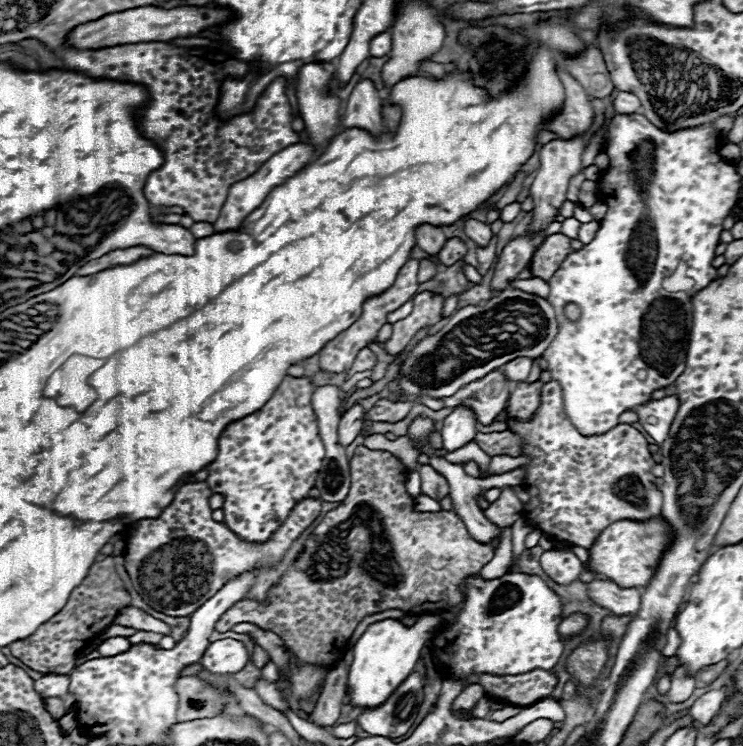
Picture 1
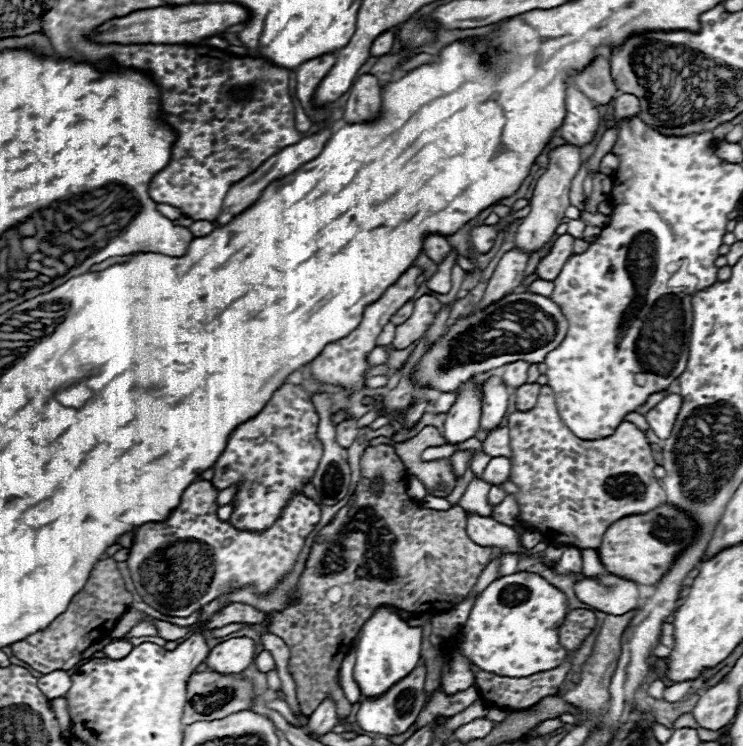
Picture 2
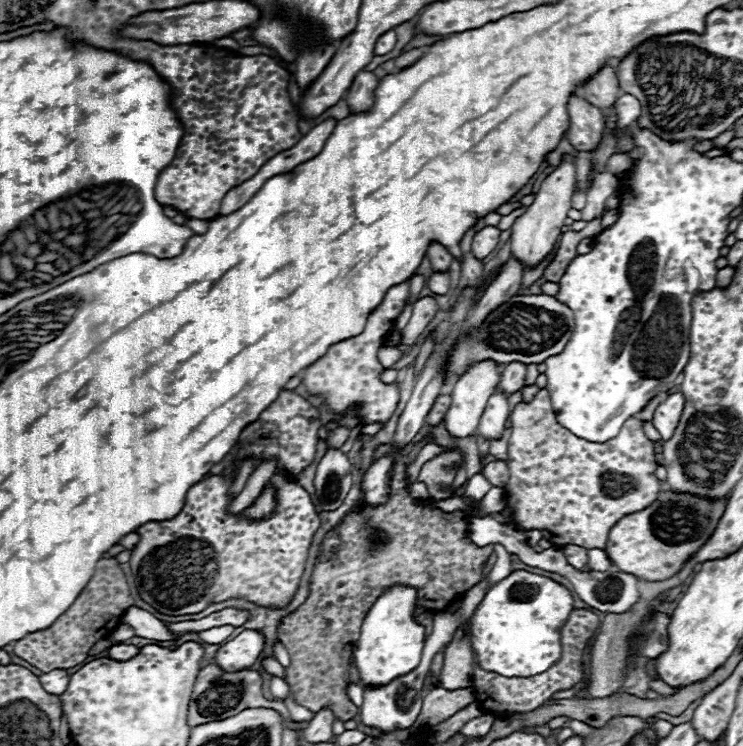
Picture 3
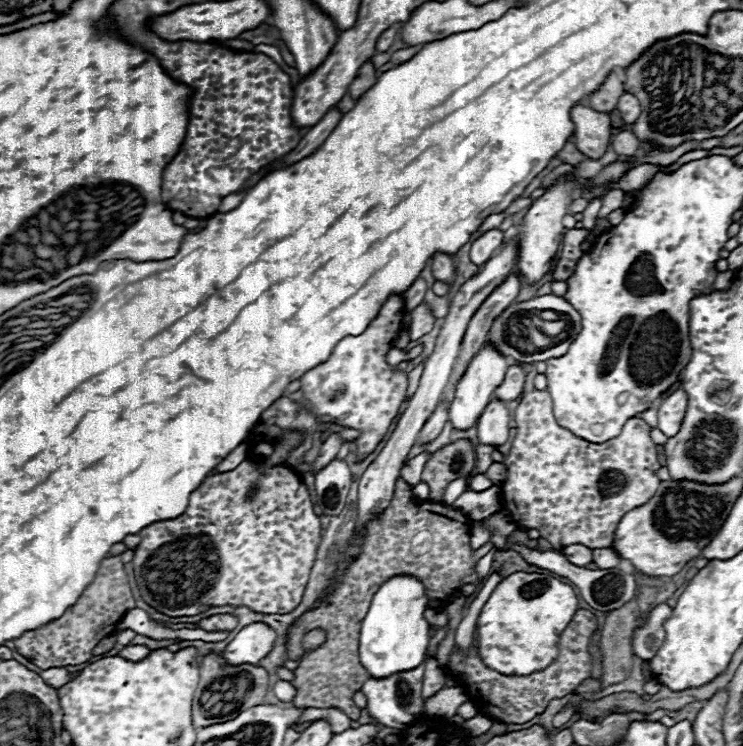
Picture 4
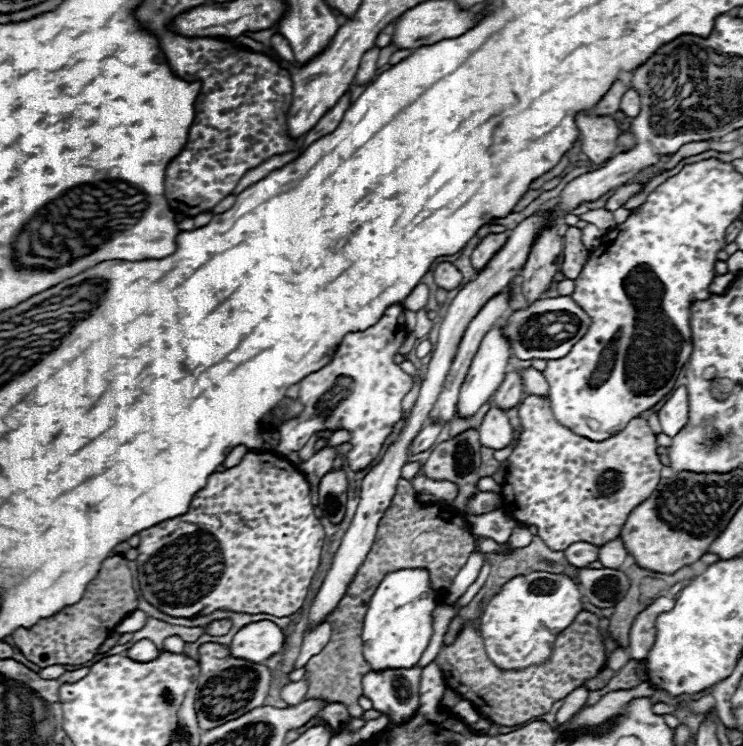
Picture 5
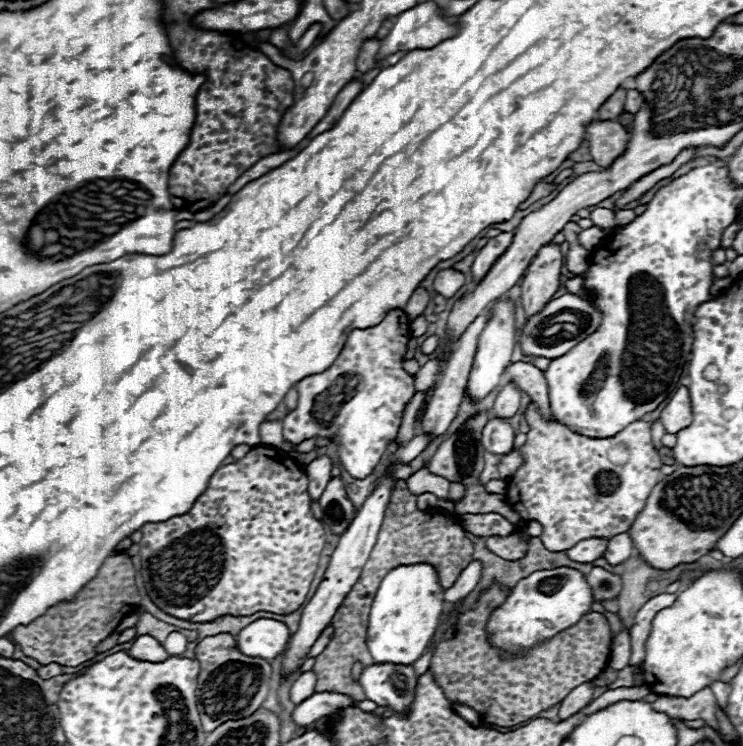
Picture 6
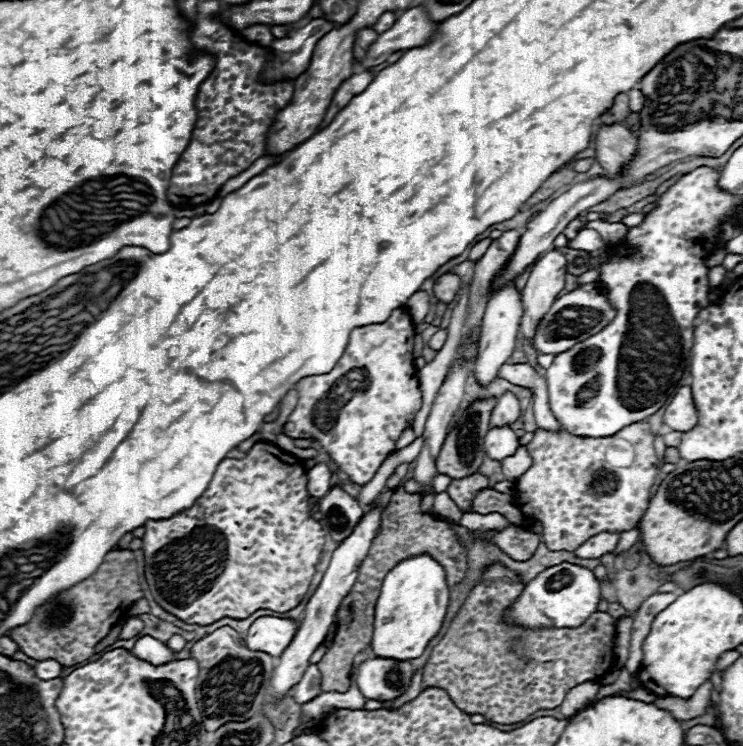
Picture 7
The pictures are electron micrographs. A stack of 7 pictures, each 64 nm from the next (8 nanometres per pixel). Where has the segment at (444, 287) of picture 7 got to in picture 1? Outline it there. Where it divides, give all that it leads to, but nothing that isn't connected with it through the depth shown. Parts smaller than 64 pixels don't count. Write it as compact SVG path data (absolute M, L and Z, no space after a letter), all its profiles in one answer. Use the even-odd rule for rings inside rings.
M424 224L424 226L420 226L416 230L416 242L424 252L428 252L430 256L436 256L444 248L446 236L444 236L444 232L440 228Z

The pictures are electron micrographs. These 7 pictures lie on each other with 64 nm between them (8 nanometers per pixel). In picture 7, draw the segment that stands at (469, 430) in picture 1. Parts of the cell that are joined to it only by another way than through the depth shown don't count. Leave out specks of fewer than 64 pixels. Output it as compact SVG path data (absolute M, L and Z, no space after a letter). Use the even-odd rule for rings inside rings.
M514 282L504 284L500 290L496 290L484 312L482 320L482 334L480 334L480 348L478 348L478 360L474 364L474 374L482 384L488 384L492 378L498 376L498 368L508 362L508 358L514 352L514 344L518 338L520 330L520 320L522 320L522 292L516 290Z

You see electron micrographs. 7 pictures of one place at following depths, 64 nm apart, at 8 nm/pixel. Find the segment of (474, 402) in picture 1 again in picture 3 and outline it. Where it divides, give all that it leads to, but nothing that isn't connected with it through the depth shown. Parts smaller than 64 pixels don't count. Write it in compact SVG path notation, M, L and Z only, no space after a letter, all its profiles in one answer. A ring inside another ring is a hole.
M496 390L488 398L486 410L484 410L484 414L480 418L480 424L478 424L478 434L482 438L486 438L486 440L498 440L498 438L502 438L502 434L506 430L508 416L510 416L510 408L508 408L506 394ZM450 394L440 396L440 398L436 400L436 404L432 406L432 410L430 410L428 418L426 418L426 424L428 424L428 426L432 426L432 428L434 428L434 426L438 426L438 424L444 420L444 416L446 416L446 412L448 412L450 404L452 404L452 396L450 396Z

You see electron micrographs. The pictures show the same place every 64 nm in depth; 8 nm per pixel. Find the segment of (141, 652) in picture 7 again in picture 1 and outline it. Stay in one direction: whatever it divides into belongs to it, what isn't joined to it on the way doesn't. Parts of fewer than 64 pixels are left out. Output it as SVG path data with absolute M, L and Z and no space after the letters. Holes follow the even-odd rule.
M116 636L116 638L104 640L104 642L98 646L98 652L100 652L102 656L116 656L116 654L120 654L120 652L126 652L128 648L130 648L130 642L128 642L126 638Z

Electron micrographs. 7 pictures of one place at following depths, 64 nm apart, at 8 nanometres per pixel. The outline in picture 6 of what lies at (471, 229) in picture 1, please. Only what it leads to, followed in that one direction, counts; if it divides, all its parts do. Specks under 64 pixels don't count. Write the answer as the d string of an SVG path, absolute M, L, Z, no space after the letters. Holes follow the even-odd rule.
M502 232L496 238L490 238L488 244L476 254L474 264L472 264L472 278L476 280L476 284L480 280L484 280L484 276L488 274L488 270L492 268L492 264L508 250L508 246L512 244L514 232Z

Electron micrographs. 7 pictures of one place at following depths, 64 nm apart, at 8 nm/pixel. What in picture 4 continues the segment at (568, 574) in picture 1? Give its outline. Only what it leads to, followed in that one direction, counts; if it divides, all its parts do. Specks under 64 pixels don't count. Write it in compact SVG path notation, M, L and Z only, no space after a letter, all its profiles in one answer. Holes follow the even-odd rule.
M572 544L572 546L568 546L568 548L564 548L562 550L564 552L564 556L568 558L568 562L572 562L572 564L576 564L576 566L588 566L590 562L592 562L592 548L588 548L588 546L582 546L582 544Z

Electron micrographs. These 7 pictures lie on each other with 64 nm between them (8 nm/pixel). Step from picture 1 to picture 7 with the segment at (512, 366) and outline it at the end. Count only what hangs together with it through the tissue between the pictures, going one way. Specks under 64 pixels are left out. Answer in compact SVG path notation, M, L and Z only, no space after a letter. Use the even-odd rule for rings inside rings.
M506 392L498 398L494 410L492 410L492 418L490 418L490 428L496 426L510 426L512 422L516 422L520 418L520 404L516 400L514 394Z

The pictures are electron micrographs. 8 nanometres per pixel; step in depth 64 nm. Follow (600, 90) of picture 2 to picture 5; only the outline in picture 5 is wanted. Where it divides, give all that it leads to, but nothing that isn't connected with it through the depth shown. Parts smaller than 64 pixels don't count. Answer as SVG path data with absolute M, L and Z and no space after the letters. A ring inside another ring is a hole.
M616 80L614 86L610 88L610 92L590 110L590 114L592 116L612 116L612 114L616 114L620 110L620 100L622 100L626 90L628 88L620 80Z

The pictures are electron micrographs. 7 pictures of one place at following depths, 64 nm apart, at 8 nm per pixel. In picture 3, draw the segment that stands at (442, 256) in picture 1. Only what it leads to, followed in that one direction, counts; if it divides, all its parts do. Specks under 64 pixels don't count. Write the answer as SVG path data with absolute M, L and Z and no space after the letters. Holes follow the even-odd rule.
M444 272L444 274L432 274L432 278L428 280L428 288L434 294L446 294L450 290L450 276L448 276L448 272Z

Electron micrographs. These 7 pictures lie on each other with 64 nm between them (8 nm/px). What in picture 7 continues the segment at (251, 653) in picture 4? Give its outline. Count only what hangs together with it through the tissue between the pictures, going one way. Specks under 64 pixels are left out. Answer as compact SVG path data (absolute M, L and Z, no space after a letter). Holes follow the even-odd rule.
M262 616L248 628L244 642L250 650L260 650L278 658L284 648L288 648L288 644L292 642L298 626L300 622L292 618Z

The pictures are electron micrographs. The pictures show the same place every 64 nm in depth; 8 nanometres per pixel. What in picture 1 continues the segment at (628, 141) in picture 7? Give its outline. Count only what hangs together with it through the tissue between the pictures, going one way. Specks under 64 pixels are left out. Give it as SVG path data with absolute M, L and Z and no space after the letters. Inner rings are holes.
M558 68L558 76L566 90L564 108L558 116L554 116L554 120L546 128L556 132L560 138L572 138L578 134L586 134L590 126L594 124L594 108L584 88L566 70Z

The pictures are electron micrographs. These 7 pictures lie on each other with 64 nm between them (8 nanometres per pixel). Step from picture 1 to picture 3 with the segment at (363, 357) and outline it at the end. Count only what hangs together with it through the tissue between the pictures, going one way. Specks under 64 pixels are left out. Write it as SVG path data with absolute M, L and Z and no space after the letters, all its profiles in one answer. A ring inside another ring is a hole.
M383 346L378 351L378 359L385 368L389 368L392 364L399 361L400 356L402 356L402 351L395 346Z

